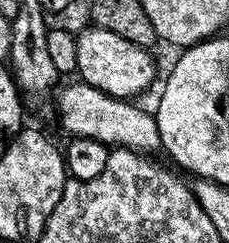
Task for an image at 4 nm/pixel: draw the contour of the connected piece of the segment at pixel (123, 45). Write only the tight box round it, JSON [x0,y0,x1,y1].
[76,26,154,98]

